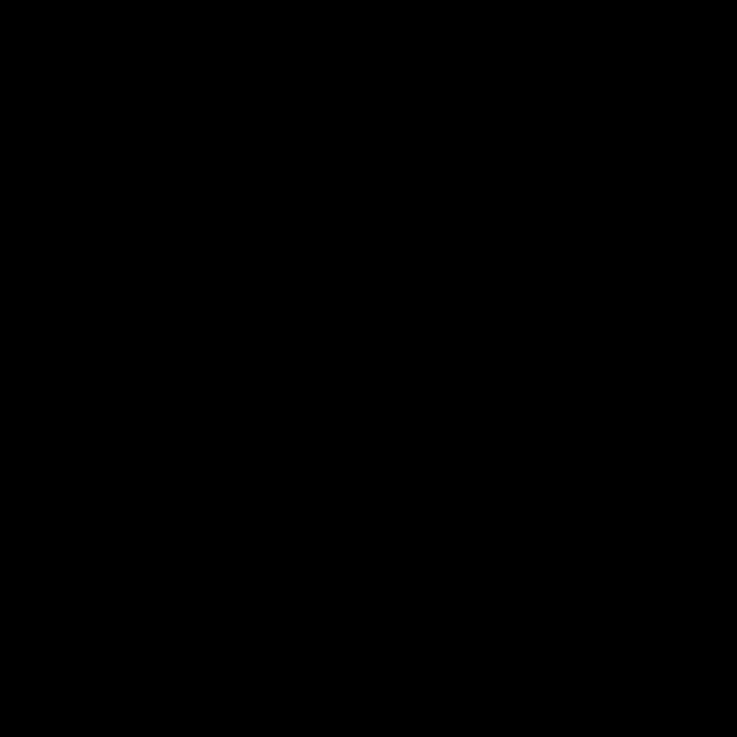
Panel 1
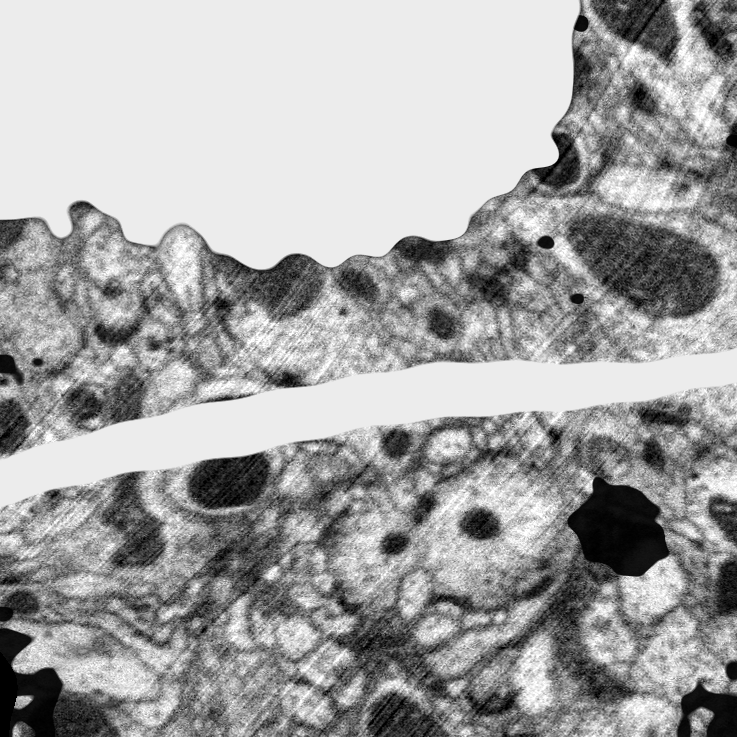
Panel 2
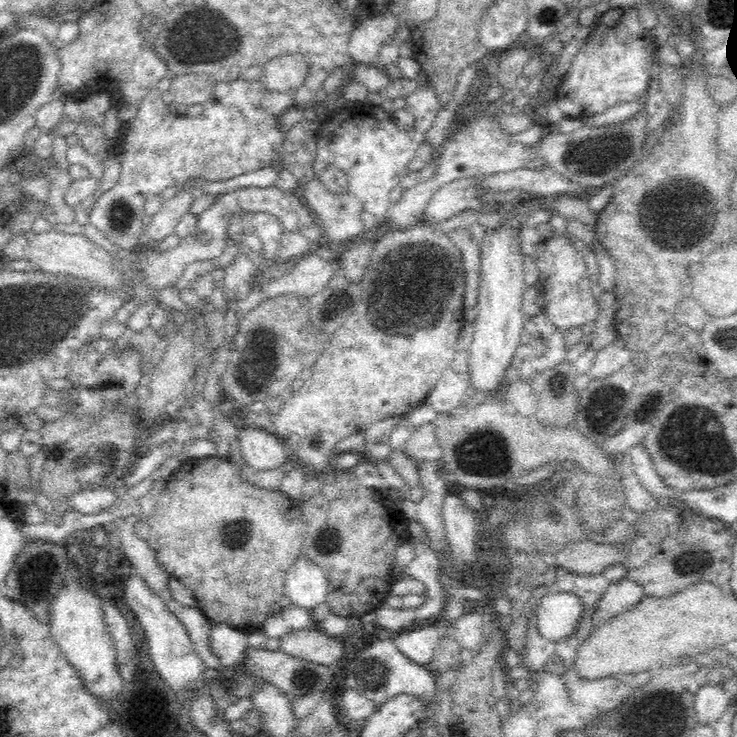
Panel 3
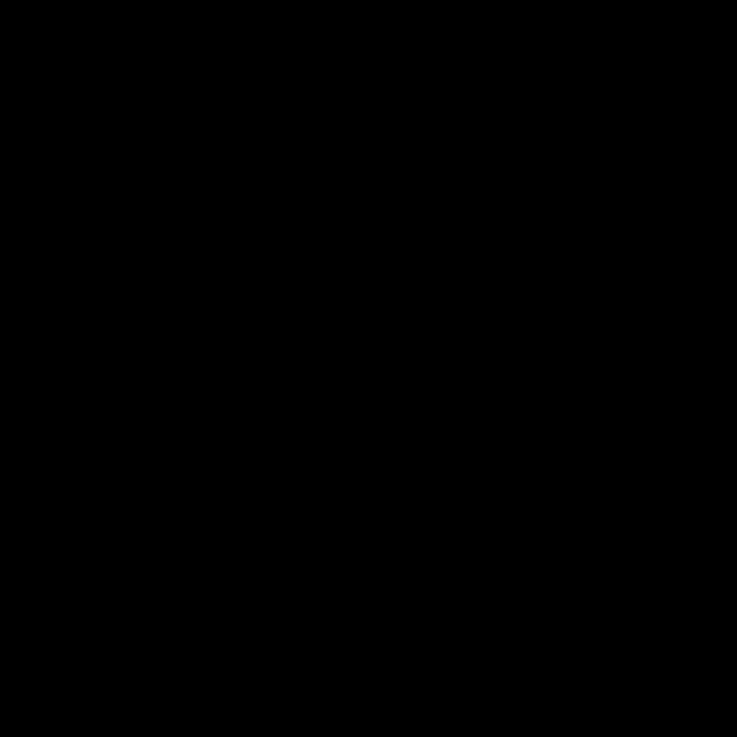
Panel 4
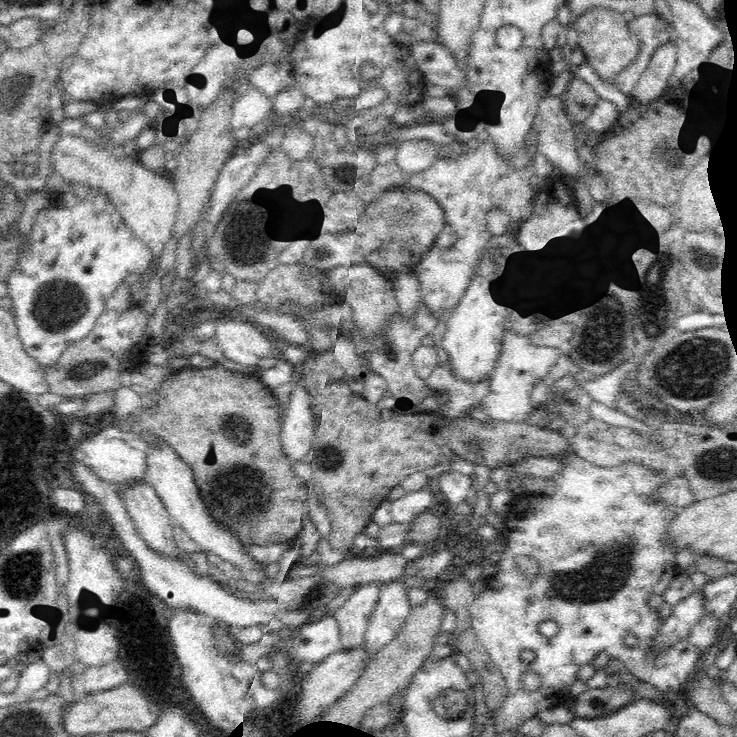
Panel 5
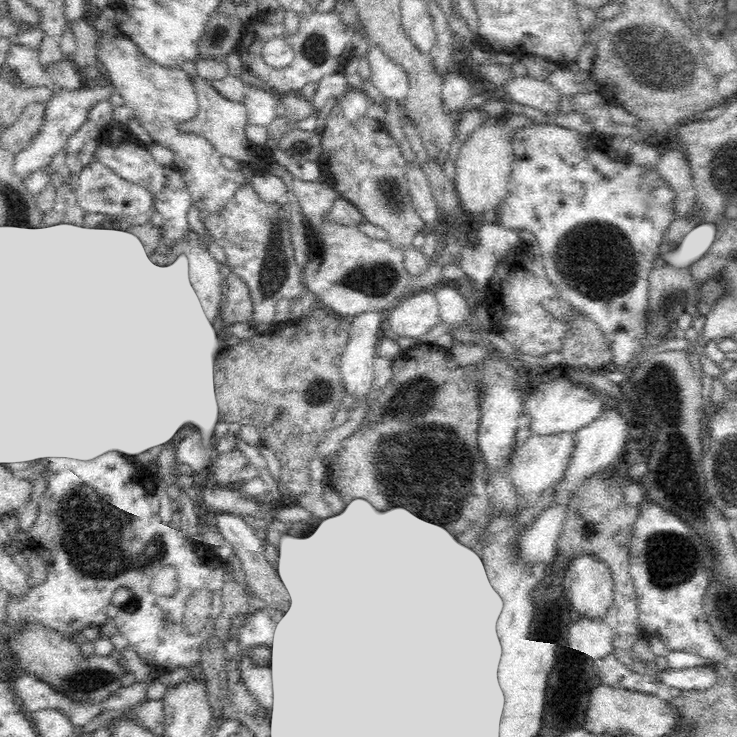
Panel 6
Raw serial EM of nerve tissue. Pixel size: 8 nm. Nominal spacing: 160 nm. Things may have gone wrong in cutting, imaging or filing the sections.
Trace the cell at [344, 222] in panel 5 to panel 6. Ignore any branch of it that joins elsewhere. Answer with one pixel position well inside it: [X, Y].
[221, 121]

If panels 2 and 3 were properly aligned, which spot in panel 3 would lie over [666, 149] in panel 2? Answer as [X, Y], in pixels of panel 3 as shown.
[0, 219]

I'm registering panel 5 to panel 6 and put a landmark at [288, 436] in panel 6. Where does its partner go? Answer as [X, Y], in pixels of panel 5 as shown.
[358, 495]

